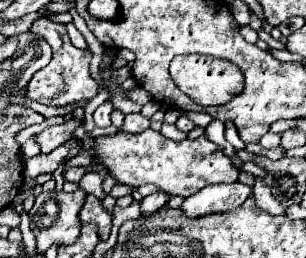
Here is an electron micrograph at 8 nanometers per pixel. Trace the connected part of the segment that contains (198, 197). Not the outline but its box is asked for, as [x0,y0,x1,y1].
[180,182,252,218]

